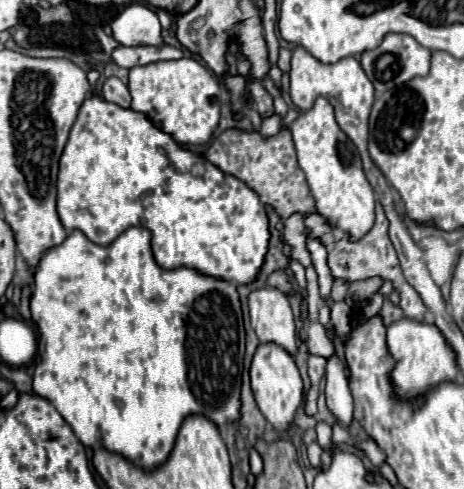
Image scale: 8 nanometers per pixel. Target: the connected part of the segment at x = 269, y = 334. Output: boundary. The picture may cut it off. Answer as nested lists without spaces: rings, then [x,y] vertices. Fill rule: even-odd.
[[[258,289],[248,297],[250,323],[260,343],[276,343],[292,357],[298,351],[296,321],[288,297],[278,289]]]

